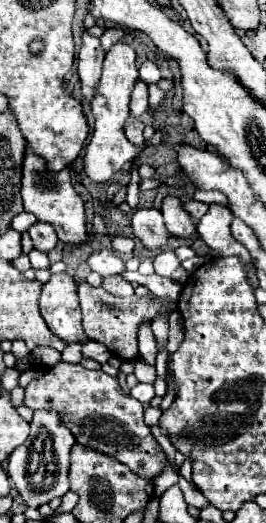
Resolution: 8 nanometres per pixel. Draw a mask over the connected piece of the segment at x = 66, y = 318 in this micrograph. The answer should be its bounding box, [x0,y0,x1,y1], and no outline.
[40,273,88,345]

